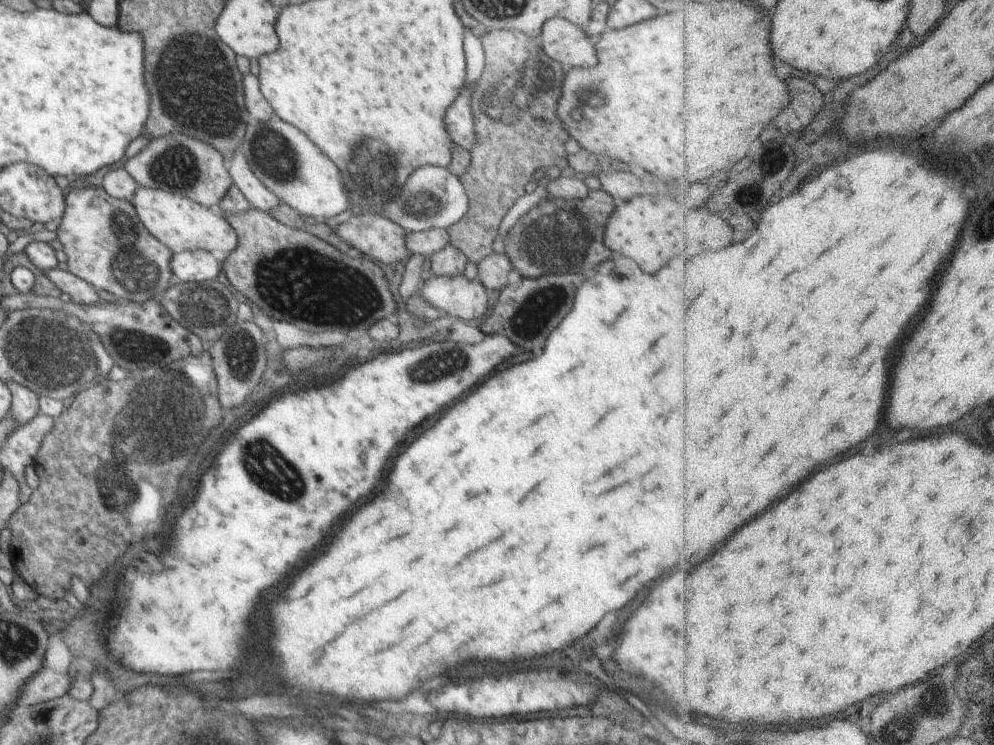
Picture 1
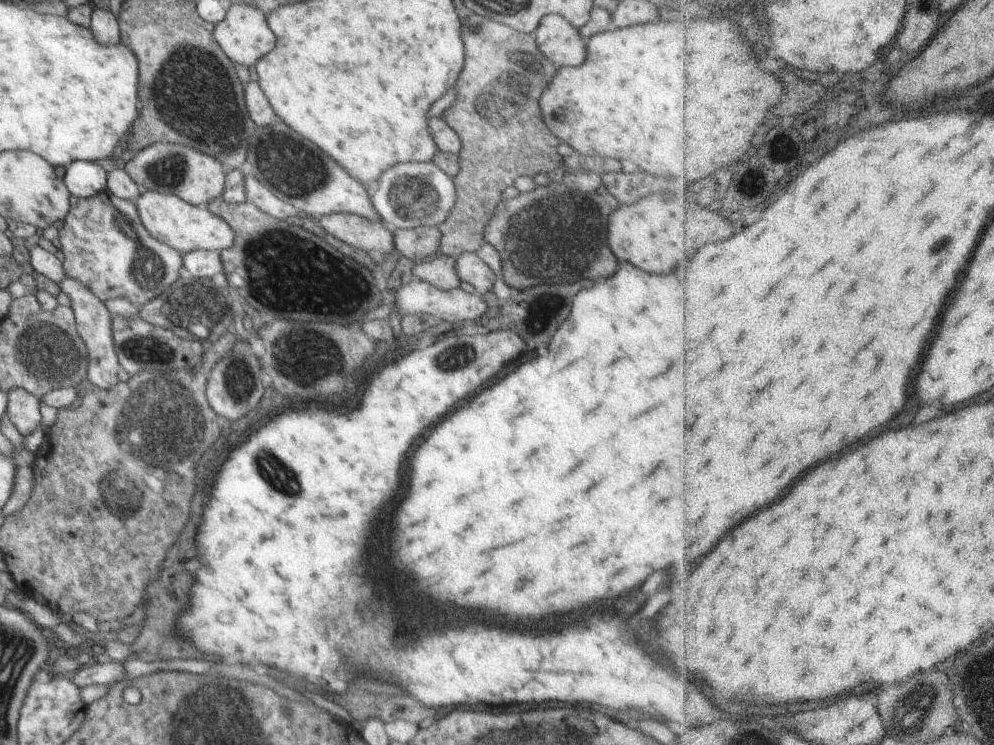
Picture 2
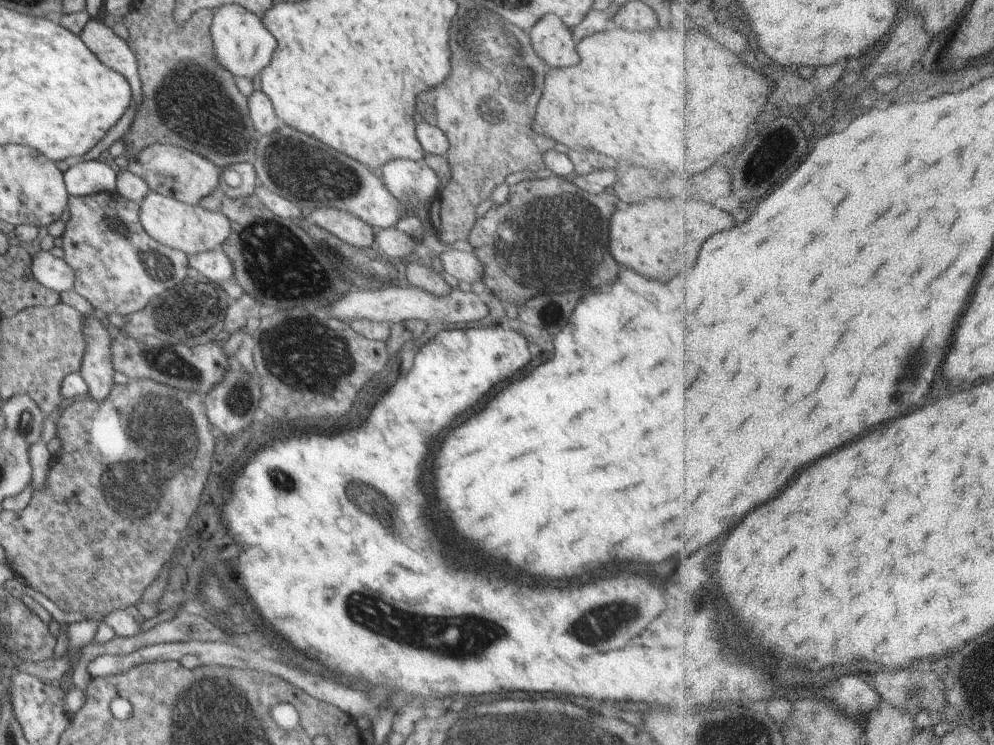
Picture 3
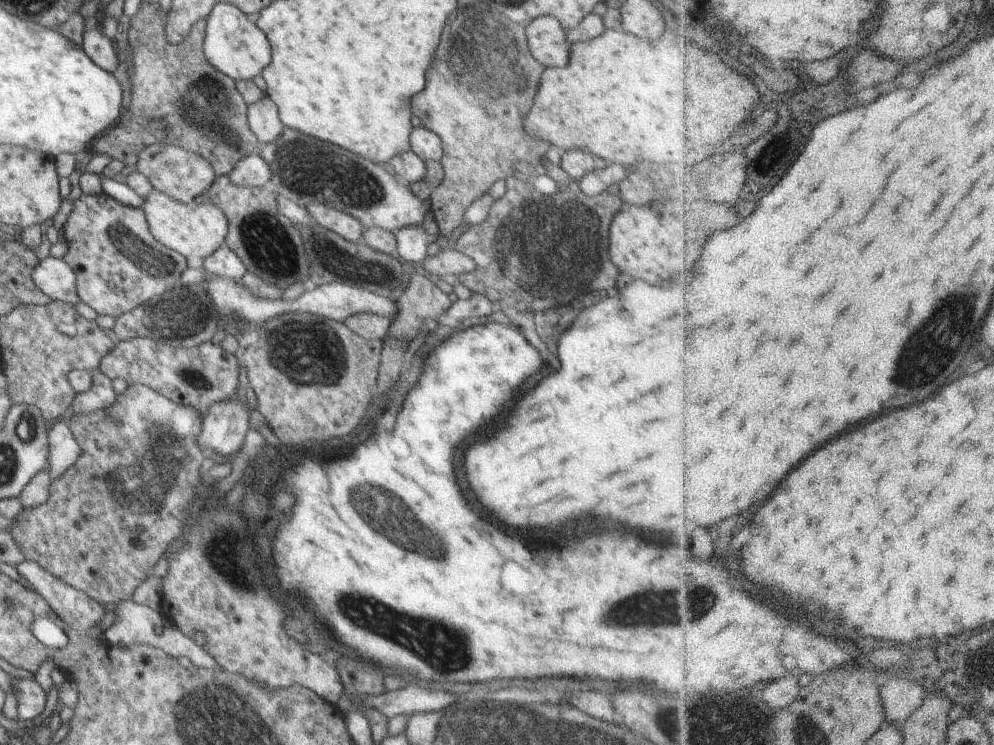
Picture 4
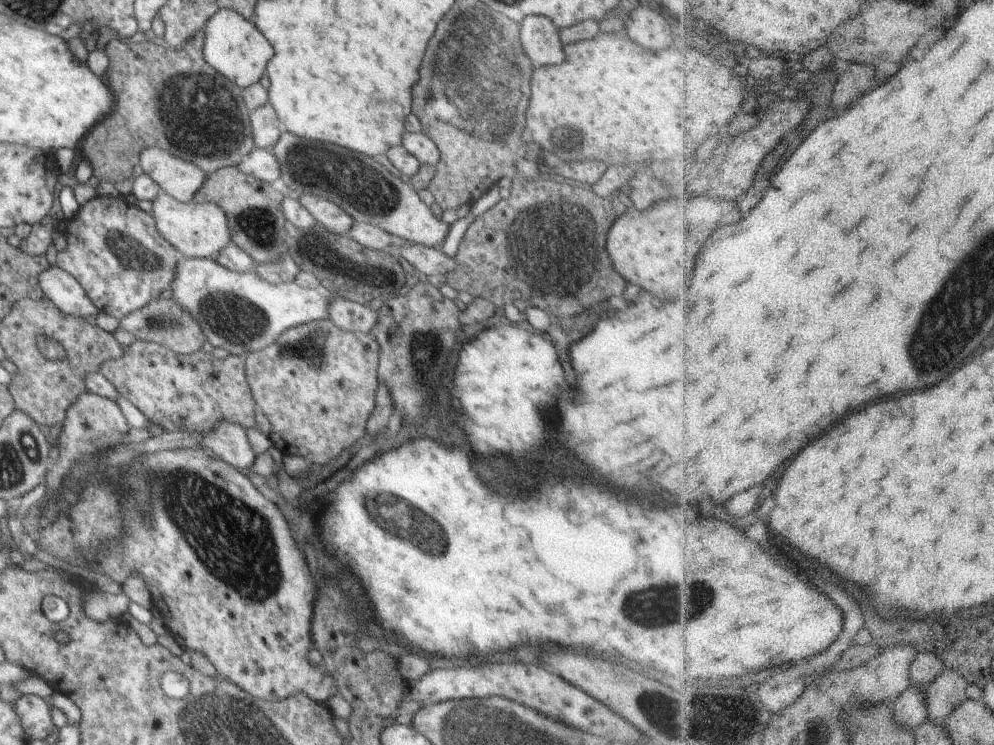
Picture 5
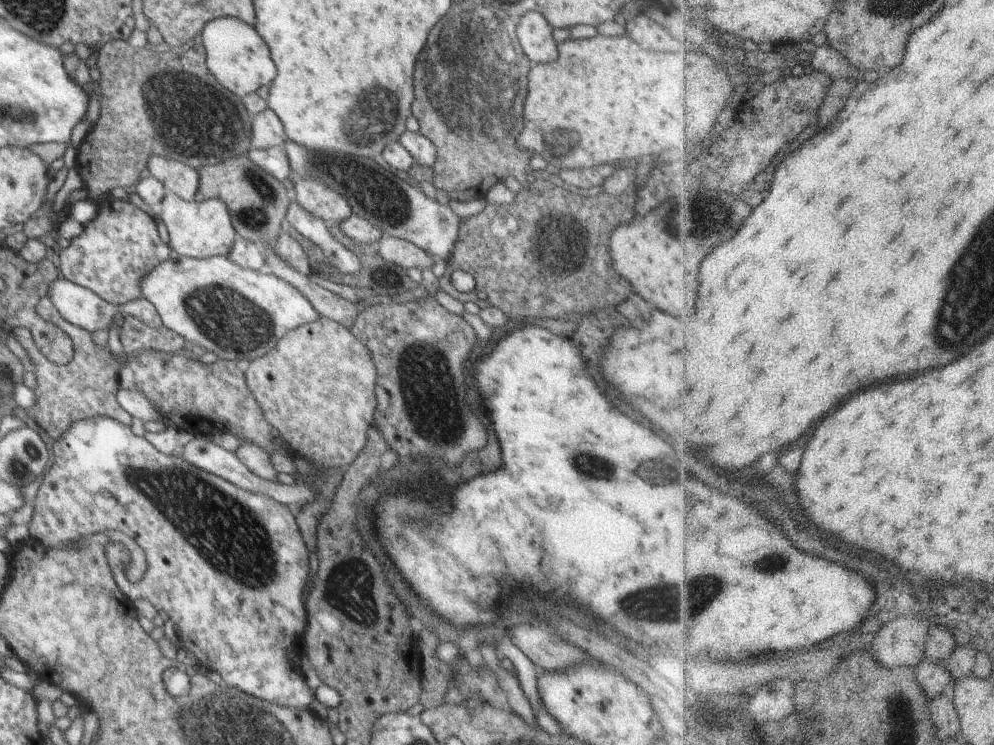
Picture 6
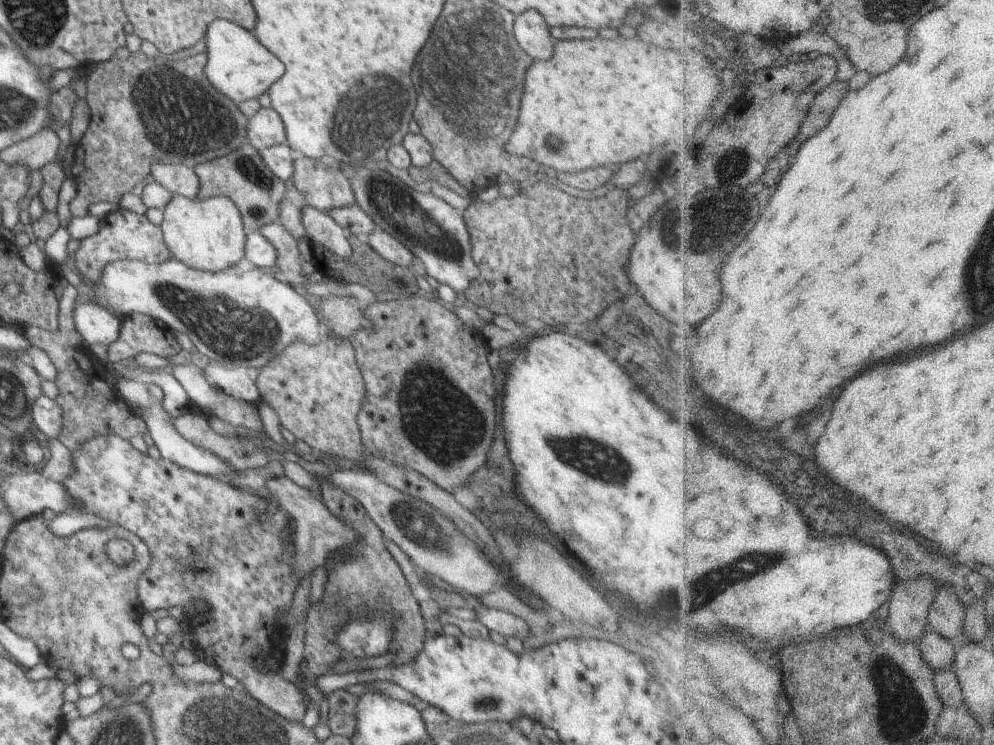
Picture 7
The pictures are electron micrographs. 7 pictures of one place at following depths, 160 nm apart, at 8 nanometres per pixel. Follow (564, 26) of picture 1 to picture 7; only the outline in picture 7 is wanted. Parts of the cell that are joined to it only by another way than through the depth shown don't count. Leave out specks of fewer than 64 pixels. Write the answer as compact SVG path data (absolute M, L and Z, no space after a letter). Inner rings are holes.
M528 9L522 14L515 15L512 27L516 44L536 60L550 60L552 58L554 40L550 27L546 24L538 10Z

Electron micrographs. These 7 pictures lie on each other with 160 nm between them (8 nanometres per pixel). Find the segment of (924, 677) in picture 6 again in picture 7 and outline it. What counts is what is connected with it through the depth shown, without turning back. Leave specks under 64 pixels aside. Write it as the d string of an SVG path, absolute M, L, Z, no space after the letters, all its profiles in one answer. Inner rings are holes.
M928 630L920 646L925 654L925 659L931 664L935 673L951 671L957 661L956 644L941 634Z

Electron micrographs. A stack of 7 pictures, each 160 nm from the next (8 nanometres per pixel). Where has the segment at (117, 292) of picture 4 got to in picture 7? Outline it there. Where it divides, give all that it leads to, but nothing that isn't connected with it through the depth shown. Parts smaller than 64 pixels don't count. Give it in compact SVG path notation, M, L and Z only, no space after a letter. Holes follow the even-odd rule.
M119 206L106 218L100 219L98 234L89 236L80 242L80 248L74 254L77 274L86 278L87 282L98 283L103 277L106 264L114 260L138 260L148 264L160 264L172 258L173 254L166 246L161 227L152 224L146 215L136 214Z

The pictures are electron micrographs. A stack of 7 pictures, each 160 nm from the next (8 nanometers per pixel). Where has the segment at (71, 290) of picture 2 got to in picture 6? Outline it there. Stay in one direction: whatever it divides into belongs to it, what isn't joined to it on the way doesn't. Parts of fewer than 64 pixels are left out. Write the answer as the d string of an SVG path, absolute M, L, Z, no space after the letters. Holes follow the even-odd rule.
M94 415L90 418L73 422L60 436L55 440L52 450L54 451L54 464L39 484L39 490L33 502L34 513L29 524L29 534L45 548L49 550L65 550L66 548L75 550L80 546L81 538L88 537L97 533L106 531L120 530L126 536L130 536L144 551L147 569L141 581L130 583L128 580L118 581L119 589L132 602L137 598L146 597L157 608L164 610L169 615L170 620L178 627L179 646L190 650L195 654L198 660L198 666L204 671L216 671L223 678L223 684L235 686L237 689L254 695L264 702L293 709L308 709L315 694L306 685L303 674L300 674L300 662L298 654L300 648L296 640L303 636L304 626L308 625L307 608L305 606L306 596L309 592L310 582L310 562L308 562L308 553L306 544L302 539L300 528L298 527L298 542L274 542L272 530L258 530L256 534L250 536L250 526L296 526L296 519L289 506L274 500L263 494L256 494L244 489L239 489L231 482L216 476L215 474L199 469L186 462L181 456L174 456L158 451L144 437L137 437L130 429L130 426L122 424L119 420L107 417L106 415Z

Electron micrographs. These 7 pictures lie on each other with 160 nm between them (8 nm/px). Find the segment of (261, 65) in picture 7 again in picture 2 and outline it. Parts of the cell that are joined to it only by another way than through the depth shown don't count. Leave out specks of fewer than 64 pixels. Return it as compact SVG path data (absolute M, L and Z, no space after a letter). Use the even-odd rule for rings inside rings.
M231 3L226 16L215 24L212 35L234 65L247 67L256 64L258 58L274 50L277 44L277 38L268 26L266 14L258 7L244 3Z

